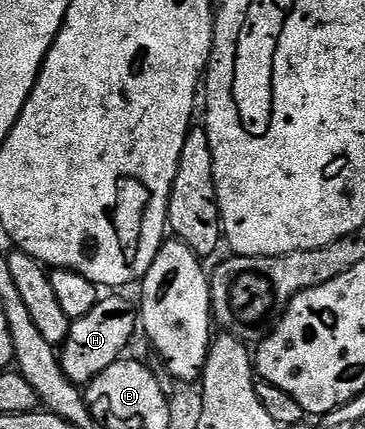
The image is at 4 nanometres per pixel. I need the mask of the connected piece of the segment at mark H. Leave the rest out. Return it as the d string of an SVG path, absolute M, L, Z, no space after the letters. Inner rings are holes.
M107 296L100 297L99 303L95 305L93 308L93 312L89 312L89 316L81 316L80 318L74 319L71 323L71 334L68 336L67 341L63 343L61 347L61 361L63 364L63 371L69 376L69 380L76 384L89 384L92 380L94 380L97 375L101 372L105 372L105 368L109 368L113 365L114 362L120 361L124 357L123 354L127 350L127 345L131 342L131 337L134 336L135 330L137 334L137 327L140 325L141 318L140 315L137 313L136 307L135 310L133 307L130 306L129 303L126 302L123 298L107 298Z

